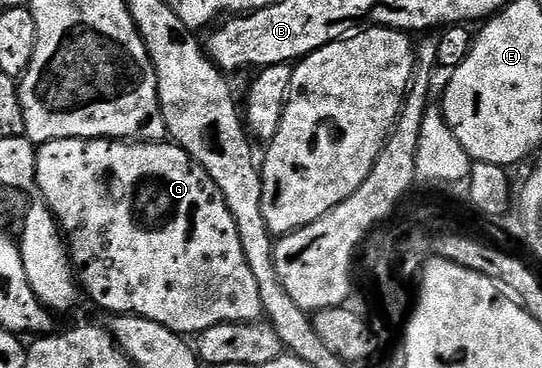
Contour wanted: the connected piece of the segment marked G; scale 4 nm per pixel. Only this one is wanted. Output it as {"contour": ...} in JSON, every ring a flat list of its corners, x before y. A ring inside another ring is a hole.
{"contour":[[60,138,50,142,42,142,37,149,36,193,40,201,49,206,68,243,69,259,75,271,76,281,80,289,97,306,110,310,110,315,138,314,147,320,155,320,155,324,163,324,163,328,171,328,182,336,196,336,207,328,224,322,255,322,262,317,263,311,259,300,259,287,255,284,255,276,247,260,243,256,243,244,239,244,239,232,235,228,235,220,223,200,223,192,207,176,207,172,198,162,189,157,182,146,169,140,159,142,139,142,120,138]]}

